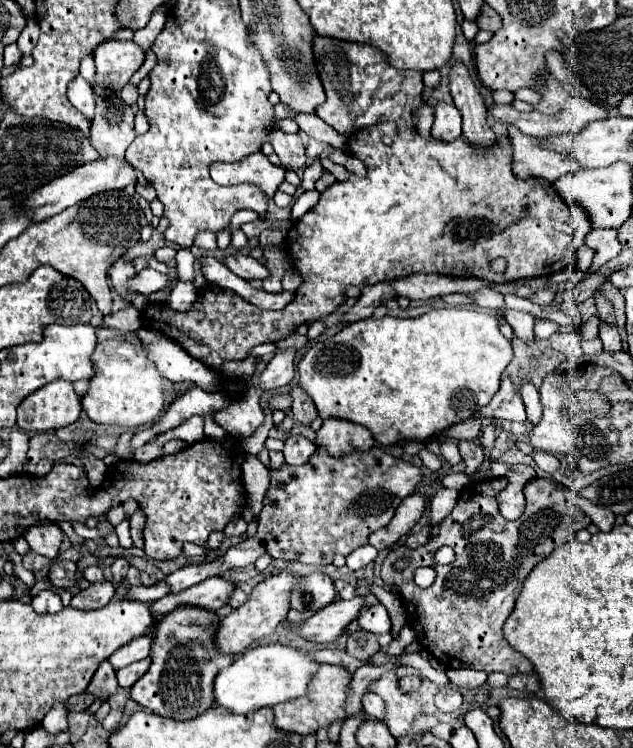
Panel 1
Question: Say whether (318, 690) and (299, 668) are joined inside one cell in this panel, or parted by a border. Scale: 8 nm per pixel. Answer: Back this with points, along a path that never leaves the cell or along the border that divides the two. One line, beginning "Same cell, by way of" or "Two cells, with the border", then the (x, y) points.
Two cells, with the border (271, 707), (297, 697), (305, 696), (309, 681), (312, 679), (313, 673), (317, 672), (317, 663)

